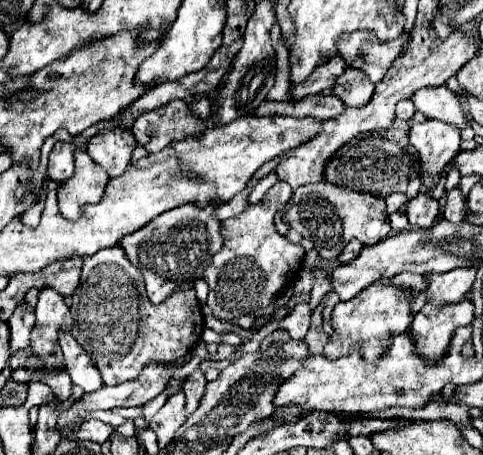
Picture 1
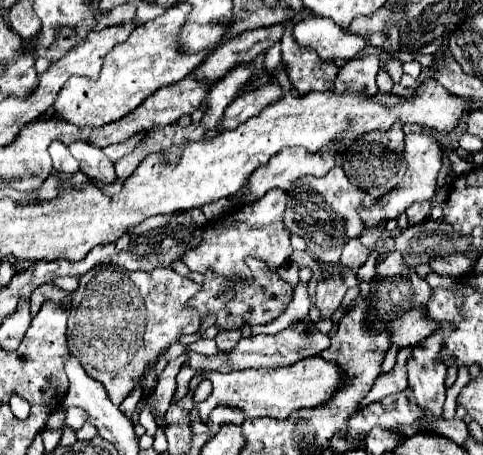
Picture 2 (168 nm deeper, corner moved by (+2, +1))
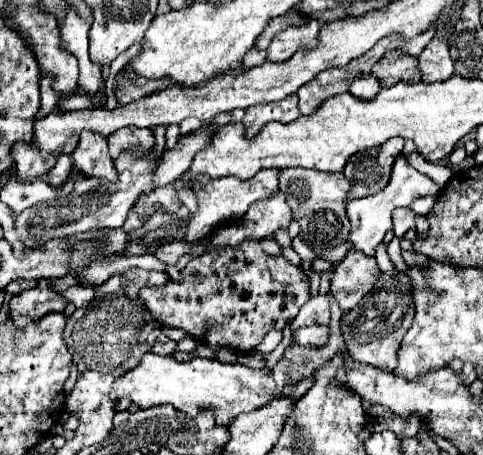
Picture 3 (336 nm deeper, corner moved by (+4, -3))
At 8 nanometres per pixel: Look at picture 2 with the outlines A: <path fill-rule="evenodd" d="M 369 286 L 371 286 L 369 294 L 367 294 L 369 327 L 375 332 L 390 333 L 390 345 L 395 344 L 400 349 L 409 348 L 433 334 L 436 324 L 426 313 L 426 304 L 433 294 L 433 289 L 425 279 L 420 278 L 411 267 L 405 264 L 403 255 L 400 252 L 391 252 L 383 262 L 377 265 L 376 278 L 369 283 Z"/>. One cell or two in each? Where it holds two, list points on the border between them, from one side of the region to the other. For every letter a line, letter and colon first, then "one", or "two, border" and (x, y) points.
A: one

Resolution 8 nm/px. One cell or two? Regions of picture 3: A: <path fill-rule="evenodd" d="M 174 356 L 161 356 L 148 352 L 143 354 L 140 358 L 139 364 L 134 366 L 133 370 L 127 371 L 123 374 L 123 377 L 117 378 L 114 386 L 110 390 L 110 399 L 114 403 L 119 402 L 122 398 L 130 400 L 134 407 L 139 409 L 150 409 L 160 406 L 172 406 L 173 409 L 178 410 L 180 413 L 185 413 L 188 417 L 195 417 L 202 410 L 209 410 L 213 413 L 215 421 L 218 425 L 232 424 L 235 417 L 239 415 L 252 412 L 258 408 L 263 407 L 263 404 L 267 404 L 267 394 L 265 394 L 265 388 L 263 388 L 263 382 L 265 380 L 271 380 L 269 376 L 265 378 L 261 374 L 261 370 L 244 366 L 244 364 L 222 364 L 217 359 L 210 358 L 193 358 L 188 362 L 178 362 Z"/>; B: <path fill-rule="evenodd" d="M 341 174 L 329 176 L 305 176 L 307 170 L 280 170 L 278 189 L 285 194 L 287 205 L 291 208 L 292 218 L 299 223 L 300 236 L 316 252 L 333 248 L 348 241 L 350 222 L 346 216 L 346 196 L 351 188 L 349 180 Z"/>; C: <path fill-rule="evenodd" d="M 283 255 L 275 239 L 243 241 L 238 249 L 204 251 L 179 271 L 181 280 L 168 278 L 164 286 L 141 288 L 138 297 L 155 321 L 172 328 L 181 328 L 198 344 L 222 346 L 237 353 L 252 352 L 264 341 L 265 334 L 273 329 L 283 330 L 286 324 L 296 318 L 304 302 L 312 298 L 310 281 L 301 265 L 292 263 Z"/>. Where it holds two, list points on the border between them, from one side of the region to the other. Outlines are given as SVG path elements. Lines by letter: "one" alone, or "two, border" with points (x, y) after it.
A: one
B: one
C: one

